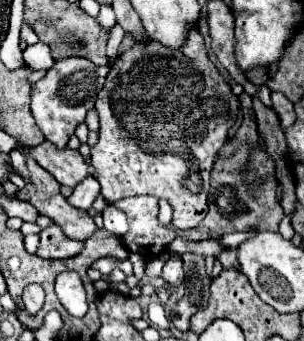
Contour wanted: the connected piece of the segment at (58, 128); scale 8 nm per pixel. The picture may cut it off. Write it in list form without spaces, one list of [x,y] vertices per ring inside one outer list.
[[[72,56],[68,60],[58,60],[48,70],[48,74],[32,86],[32,116],[42,130],[42,134],[56,146],[66,146],[74,128],[84,122],[90,108],[94,108],[96,96],[104,86],[108,66],[96,66],[88,60]]]

